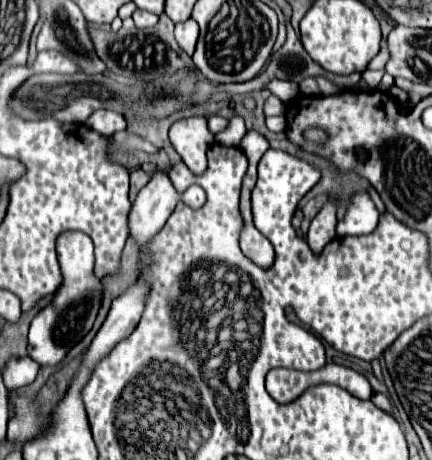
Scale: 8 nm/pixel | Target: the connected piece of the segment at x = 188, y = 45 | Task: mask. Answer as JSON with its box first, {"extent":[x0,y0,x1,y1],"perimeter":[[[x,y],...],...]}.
{"extent":[175,19,199,55],"perimeter":[[[187,19],[183,23],[175,25],[175,39],[179,41],[179,47],[187,53],[193,55],[197,39],[199,39],[199,25],[193,19]]]}

